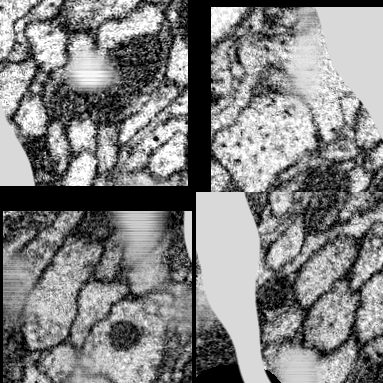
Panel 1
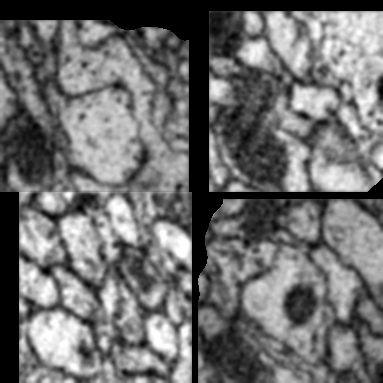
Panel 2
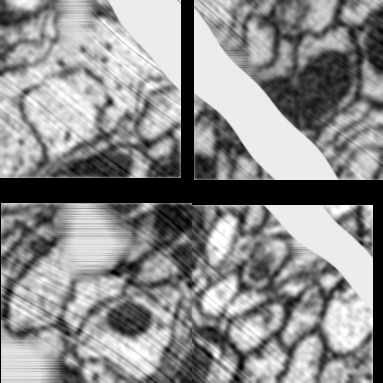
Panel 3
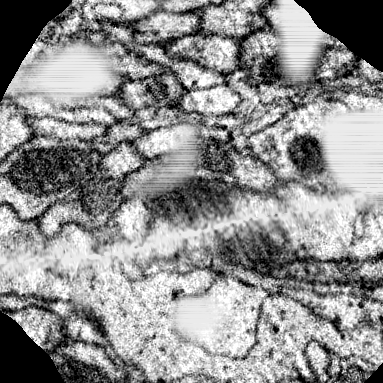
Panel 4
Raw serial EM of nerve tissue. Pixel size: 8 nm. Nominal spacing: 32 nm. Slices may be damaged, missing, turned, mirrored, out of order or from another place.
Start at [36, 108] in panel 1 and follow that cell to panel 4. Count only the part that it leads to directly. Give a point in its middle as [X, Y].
[132, 216]

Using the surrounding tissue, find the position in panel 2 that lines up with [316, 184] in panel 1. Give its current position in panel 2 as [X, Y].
[44, 157]

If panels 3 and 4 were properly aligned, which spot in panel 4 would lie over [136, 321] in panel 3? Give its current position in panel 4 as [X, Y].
[301, 149]

